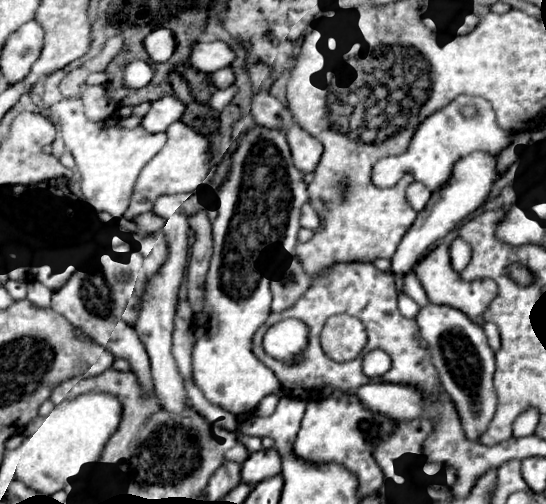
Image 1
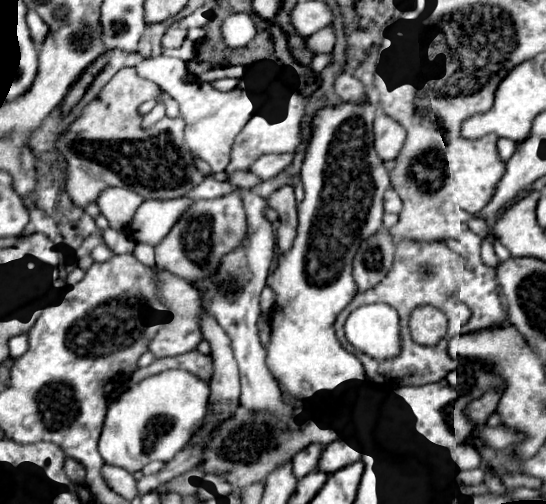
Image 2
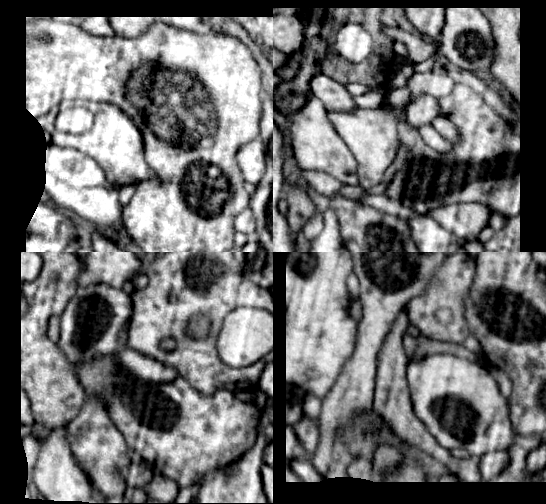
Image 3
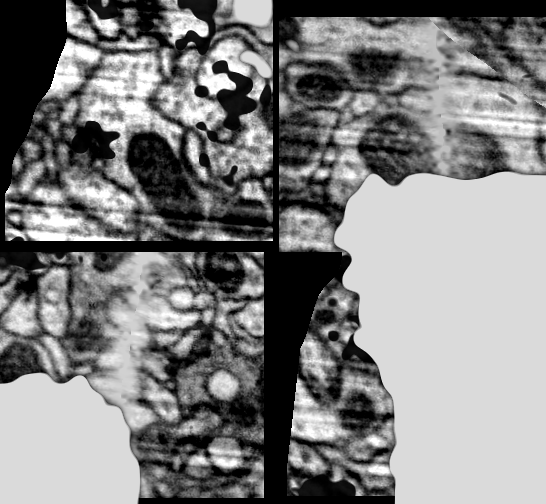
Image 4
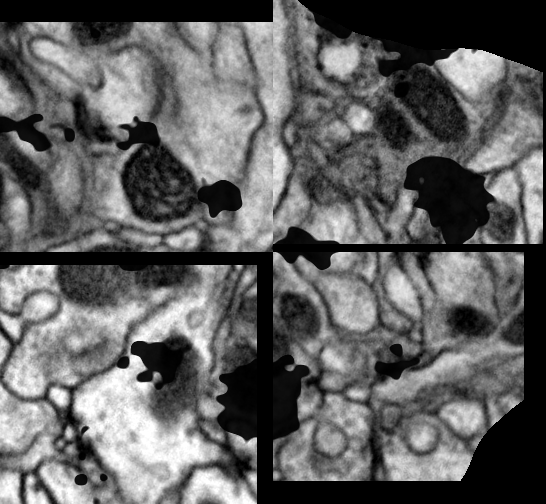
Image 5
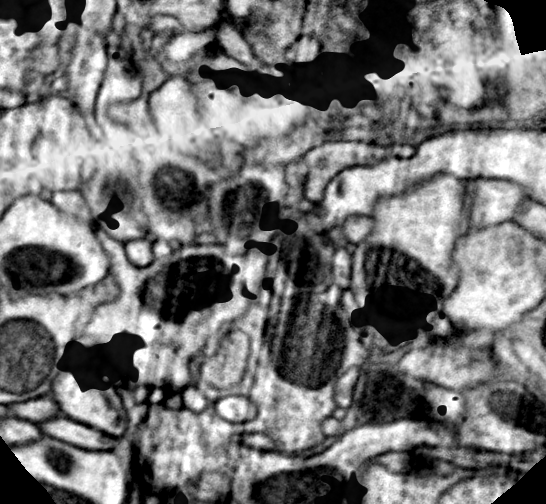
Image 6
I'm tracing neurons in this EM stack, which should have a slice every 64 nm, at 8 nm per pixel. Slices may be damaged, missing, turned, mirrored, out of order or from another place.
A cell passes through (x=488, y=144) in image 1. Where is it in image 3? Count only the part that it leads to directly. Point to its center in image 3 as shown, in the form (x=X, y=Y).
(x=113, y=143)

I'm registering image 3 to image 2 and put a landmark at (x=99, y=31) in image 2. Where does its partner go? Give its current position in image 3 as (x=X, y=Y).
(x=486, y=49)

